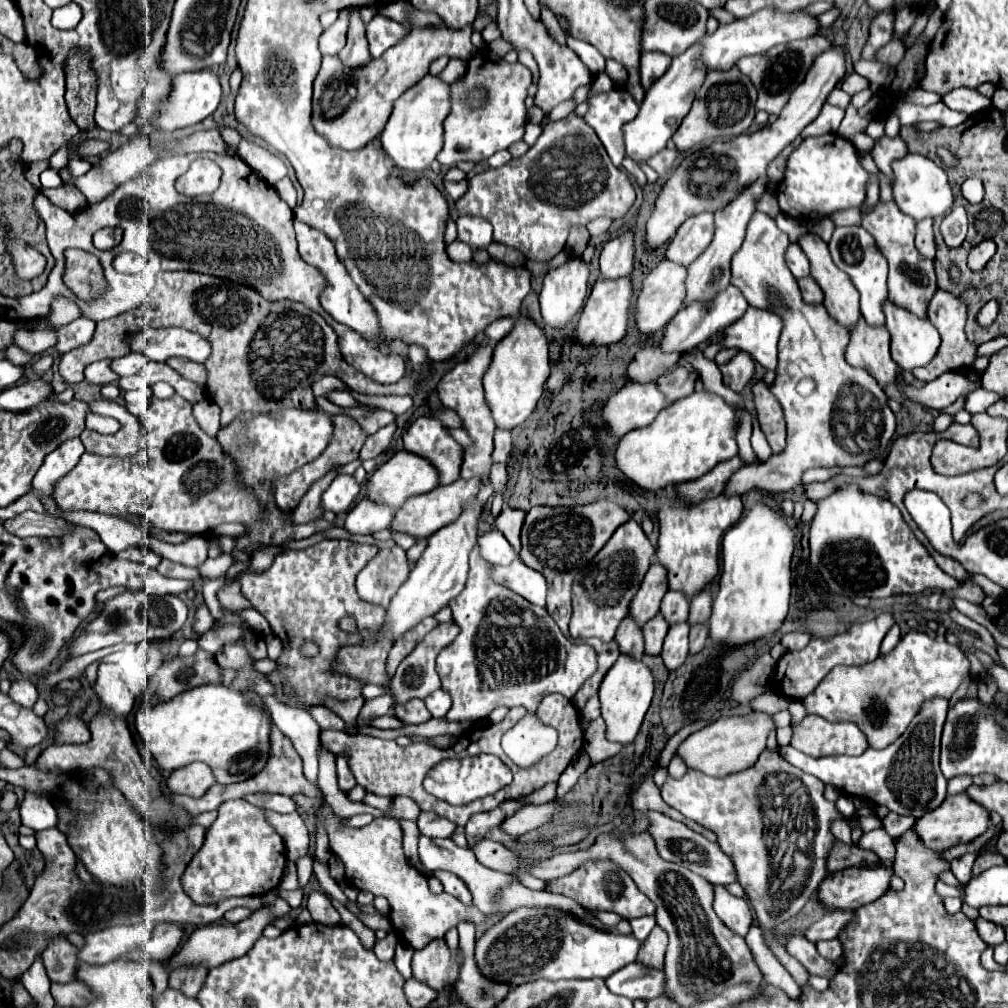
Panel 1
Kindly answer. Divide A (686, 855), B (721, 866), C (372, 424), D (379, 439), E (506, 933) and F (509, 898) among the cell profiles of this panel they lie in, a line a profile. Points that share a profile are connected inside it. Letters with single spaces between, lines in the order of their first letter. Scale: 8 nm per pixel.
A B
C
D
E
F

